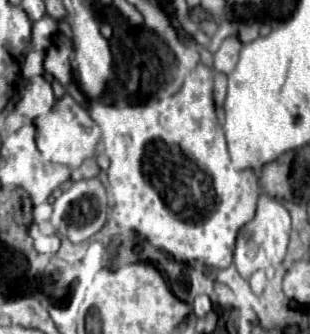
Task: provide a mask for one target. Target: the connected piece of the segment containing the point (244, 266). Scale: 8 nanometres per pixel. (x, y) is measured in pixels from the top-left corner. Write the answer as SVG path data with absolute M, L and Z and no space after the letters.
M261 194L259 198L261 200L257 202L255 218L249 224L245 224L243 230L237 236L235 266L237 266L237 270L239 270L239 274L243 278L249 278L257 270L263 270L263 268L269 268L273 264L283 262L285 252L287 252L287 244L289 244L291 218L289 218L287 208L279 200L275 200L275 198L267 196L267 194Z

